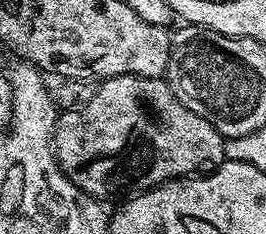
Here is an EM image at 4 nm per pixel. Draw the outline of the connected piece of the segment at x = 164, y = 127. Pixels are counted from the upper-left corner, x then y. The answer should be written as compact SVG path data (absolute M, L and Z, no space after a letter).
M109 76L96 87L89 102L58 113L53 147L59 169L85 194L107 202L110 196L123 198L128 194L146 192L166 180L186 178L208 166L222 164L225 159L224 143L225 137L212 124L193 114L189 106L179 101L166 79L157 76Z

